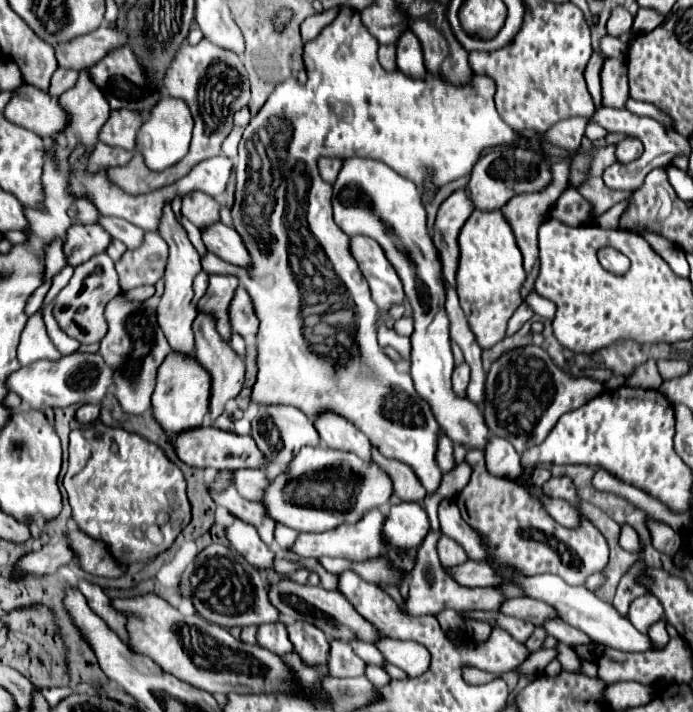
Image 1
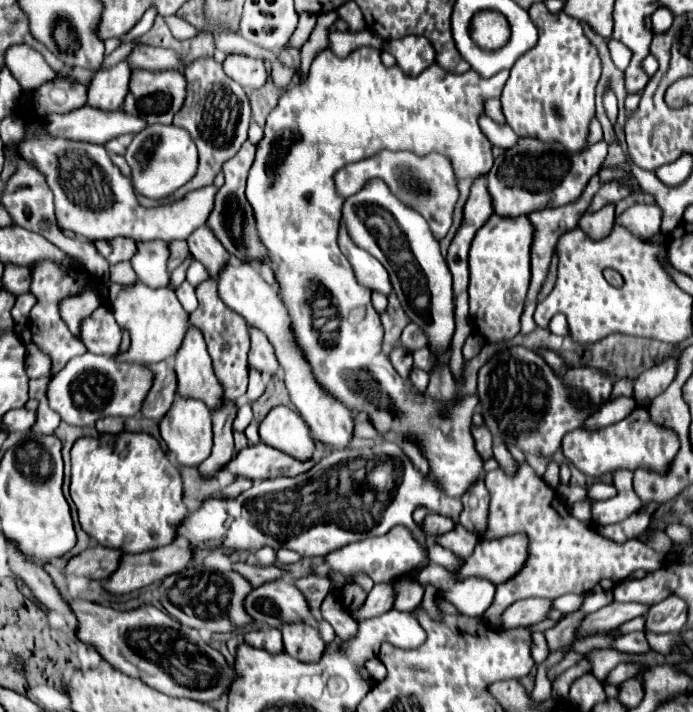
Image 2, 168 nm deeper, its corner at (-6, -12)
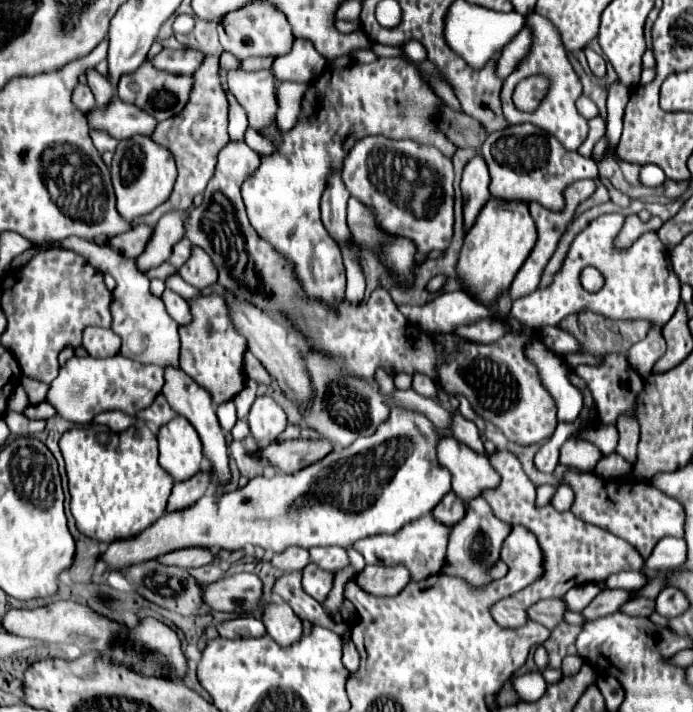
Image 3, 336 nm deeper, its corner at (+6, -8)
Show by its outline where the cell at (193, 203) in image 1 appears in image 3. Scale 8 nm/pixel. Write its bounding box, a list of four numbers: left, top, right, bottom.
[178,248,218,290]

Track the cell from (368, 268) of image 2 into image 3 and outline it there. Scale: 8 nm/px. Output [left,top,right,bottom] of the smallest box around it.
[322,170,350,244]

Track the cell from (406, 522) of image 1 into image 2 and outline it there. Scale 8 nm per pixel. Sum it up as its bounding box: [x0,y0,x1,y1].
[422,514,454,536]

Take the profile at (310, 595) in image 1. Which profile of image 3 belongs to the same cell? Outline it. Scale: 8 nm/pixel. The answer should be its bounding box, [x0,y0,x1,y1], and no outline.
[204,574,262,614]

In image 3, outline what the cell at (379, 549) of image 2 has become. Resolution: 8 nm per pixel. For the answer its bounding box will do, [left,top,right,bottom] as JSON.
[354,514,450,580]

